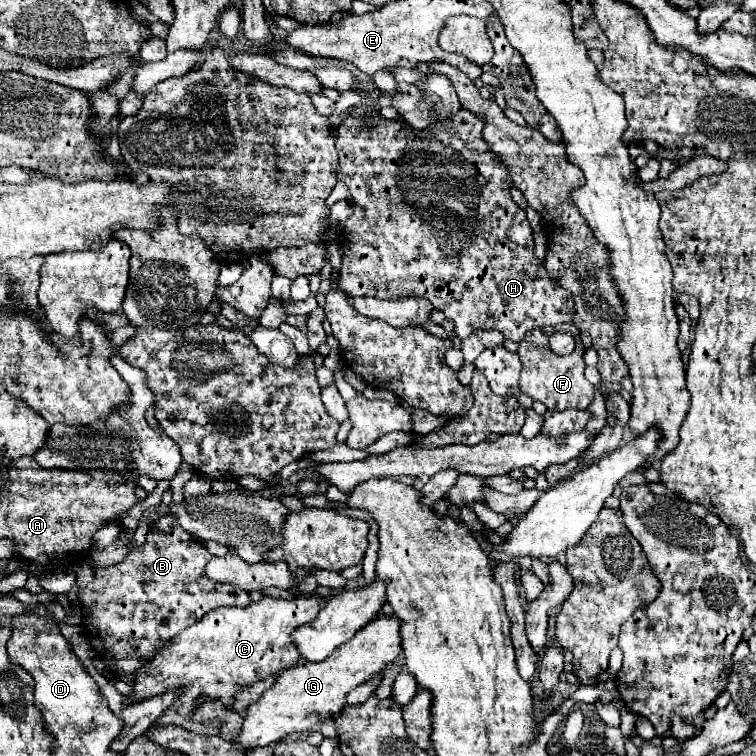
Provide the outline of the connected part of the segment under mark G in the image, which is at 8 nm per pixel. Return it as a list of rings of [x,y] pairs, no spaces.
[[[380,612],[368,626],[356,632],[356,636],[348,640],[348,644],[336,648],[336,652],[324,662],[306,662],[284,670],[276,678],[276,684],[246,710],[242,732],[234,740],[236,746],[240,746],[242,750],[250,750],[256,746],[278,742],[290,732],[312,730],[318,730],[326,738],[336,740],[338,734],[332,724],[332,716],[336,716],[336,712],[344,708],[350,690],[372,680],[380,670],[384,670],[388,662],[394,662],[398,658],[398,654],[402,652],[400,626],[400,618]]]

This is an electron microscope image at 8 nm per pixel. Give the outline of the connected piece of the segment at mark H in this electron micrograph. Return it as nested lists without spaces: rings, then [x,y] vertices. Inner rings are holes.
[[[460,108],[454,116],[442,120],[434,120],[428,128],[416,130],[414,126],[410,126],[402,116],[396,120],[386,120],[386,118],[378,118],[374,122],[374,126],[366,126],[360,122],[344,122],[340,128],[332,130],[332,138],[336,142],[336,150],[338,150],[338,172],[336,172],[336,180],[344,182],[348,186],[348,198],[346,202],[352,208],[352,216],[344,222],[344,226],[340,228],[340,248],[342,248],[342,270],[340,270],[340,278],[338,278],[338,286],[342,292],[350,294],[350,296],[374,296],[380,300],[404,300],[410,296],[416,298],[424,298],[428,302],[432,302],[434,310],[444,312],[446,320],[450,320],[454,324],[454,334],[464,340],[466,336],[470,336],[472,332],[478,330],[498,330],[504,334],[504,338],[516,340],[520,342],[524,338],[524,334],[532,328],[538,326],[558,326],[564,322],[572,322],[574,316],[574,300],[570,296],[568,290],[564,290],[562,286],[558,286],[546,272],[544,266],[540,266],[540,262],[534,256],[534,240],[532,240],[532,228],[528,224],[526,212],[522,208],[516,206],[516,202],[510,196],[510,186],[512,186],[512,178],[508,176],[508,170],[504,168],[504,164],[500,164],[500,160],[490,152],[488,142],[482,136],[486,122],[484,116],[474,114],[466,108]]]

